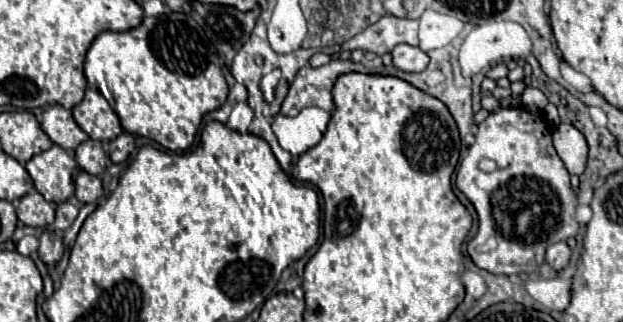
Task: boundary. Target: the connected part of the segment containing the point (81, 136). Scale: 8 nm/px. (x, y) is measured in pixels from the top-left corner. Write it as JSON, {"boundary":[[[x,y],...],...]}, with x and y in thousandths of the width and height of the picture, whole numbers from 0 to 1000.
{"boundary":[[[80,326],[67,357],[67,401],[83,432],[83,444],[100,450],[103,463],[122,463],[141,419],[122,388],[116,351],[100,326]]]}

